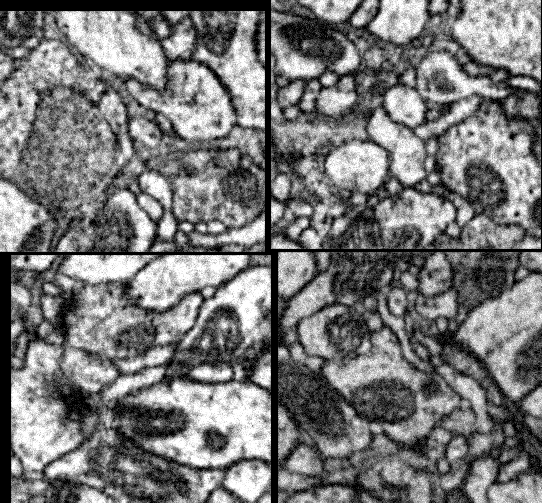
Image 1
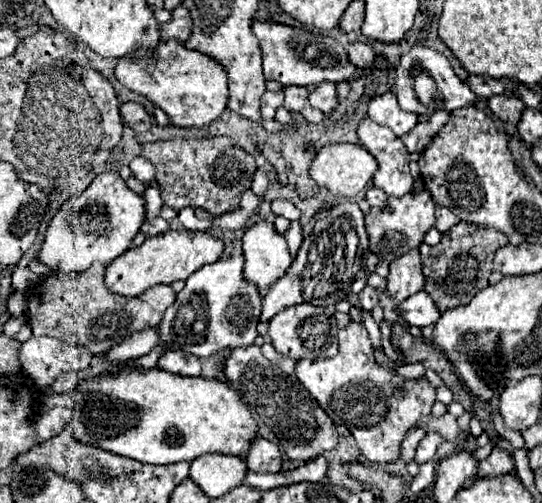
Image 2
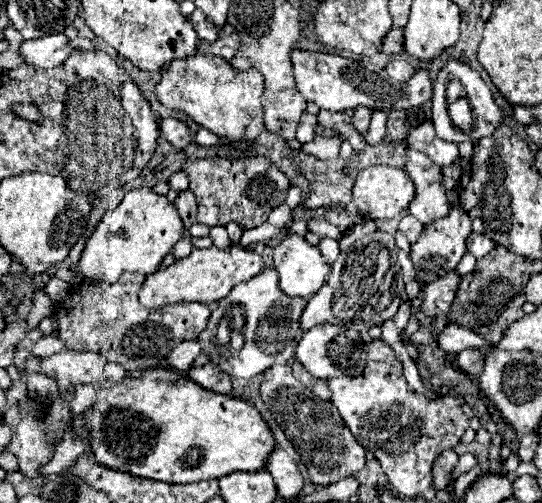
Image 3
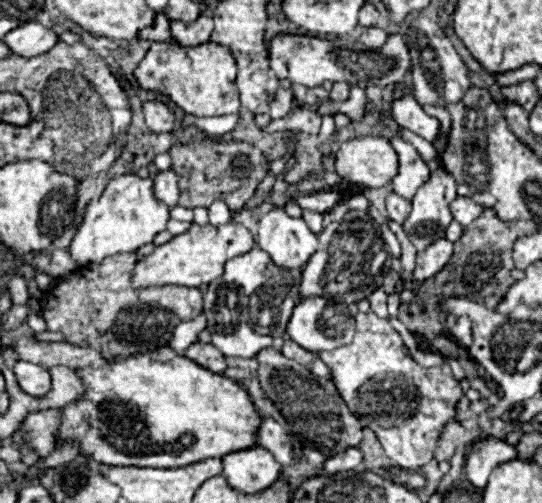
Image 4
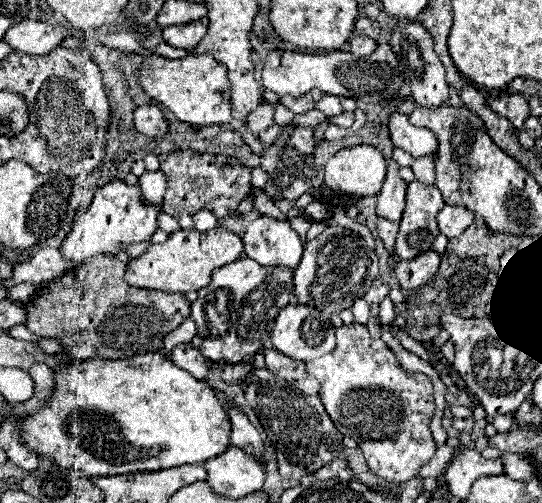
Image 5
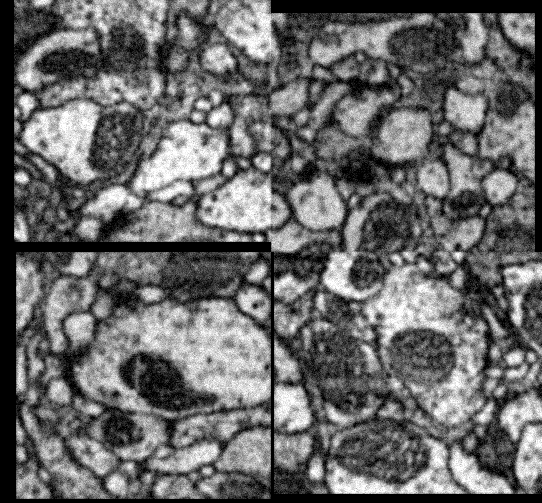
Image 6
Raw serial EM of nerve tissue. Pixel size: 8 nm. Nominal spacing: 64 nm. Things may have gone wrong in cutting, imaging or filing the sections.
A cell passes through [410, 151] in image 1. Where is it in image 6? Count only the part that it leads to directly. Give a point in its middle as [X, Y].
[433, 177]

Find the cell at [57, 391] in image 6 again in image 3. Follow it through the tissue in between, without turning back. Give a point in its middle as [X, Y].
[9, 462]

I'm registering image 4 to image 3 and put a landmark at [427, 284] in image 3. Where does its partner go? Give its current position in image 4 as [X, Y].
[414, 255]

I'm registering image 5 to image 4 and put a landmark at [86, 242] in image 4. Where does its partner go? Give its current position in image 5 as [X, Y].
[72, 247]

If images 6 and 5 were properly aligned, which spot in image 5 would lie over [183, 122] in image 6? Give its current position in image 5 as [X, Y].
[118, 181]

